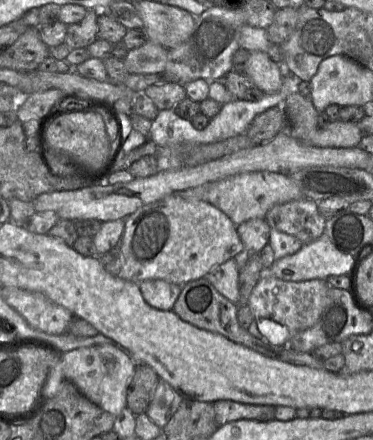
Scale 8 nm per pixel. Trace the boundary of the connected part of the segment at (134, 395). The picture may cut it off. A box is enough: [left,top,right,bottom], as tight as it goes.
[126,364,159,415]

